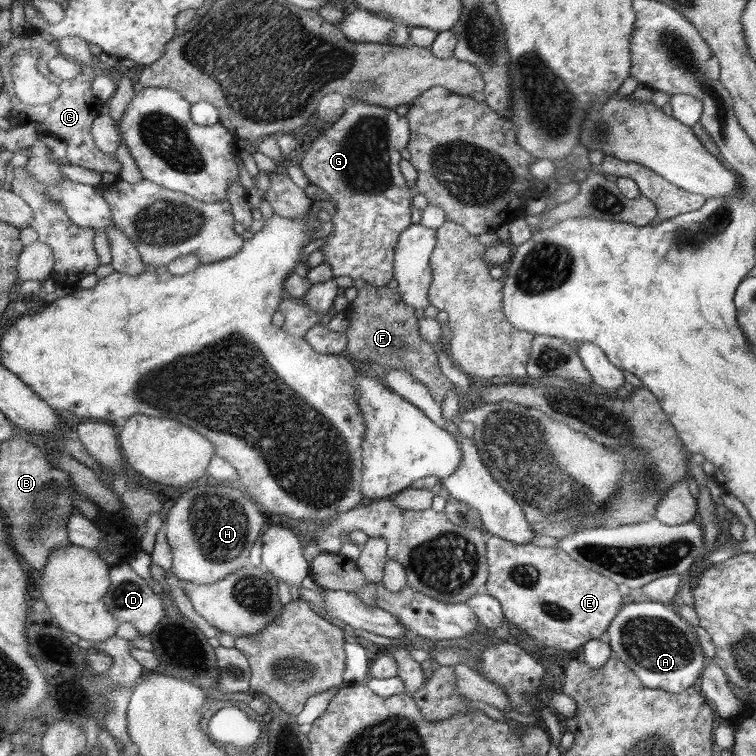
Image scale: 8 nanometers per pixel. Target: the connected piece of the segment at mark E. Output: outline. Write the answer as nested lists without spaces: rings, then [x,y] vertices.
[[[486,535],[488,580],[483,591],[500,601],[504,616],[534,641],[544,647],[574,650],[588,640],[605,637],[607,628],[619,613],[623,603],[618,584],[599,572],[590,570],[568,556],[560,547],[540,547],[533,543],[518,544]]]

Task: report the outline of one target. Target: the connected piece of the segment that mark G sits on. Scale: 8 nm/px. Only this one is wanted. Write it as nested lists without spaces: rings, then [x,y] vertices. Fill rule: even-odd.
[[[356,102],[348,105],[344,114],[338,118],[338,120],[331,123],[330,128],[324,131],[321,136],[315,137],[311,142],[310,147],[306,148],[304,151],[304,158],[300,162],[302,170],[305,172],[309,179],[309,182],[319,186],[327,192],[330,196],[330,201],[336,204],[336,214],[332,216],[326,216],[333,222],[334,230],[328,234],[325,244],[320,247],[320,250],[324,252],[326,256],[325,263],[329,264],[332,268],[333,277],[348,276],[352,281],[361,279],[362,281],[368,282],[376,287],[385,286],[388,282],[393,280],[393,255],[394,247],[398,242],[398,237],[402,234],[402,231],[406,230],[410,226],[410,203],[412,203],[413,194],[411,189],[408,188],[406,180],[402,172],[400,172],[400,166],[398,163],[402,160],[400,155],[400,150],[407,148],[408,141],[410,140],[410,129],[406,116],[400,116],[396,113],[395,109],[390,109],[388,107],[378,106],[368,104],[366,102]]]

